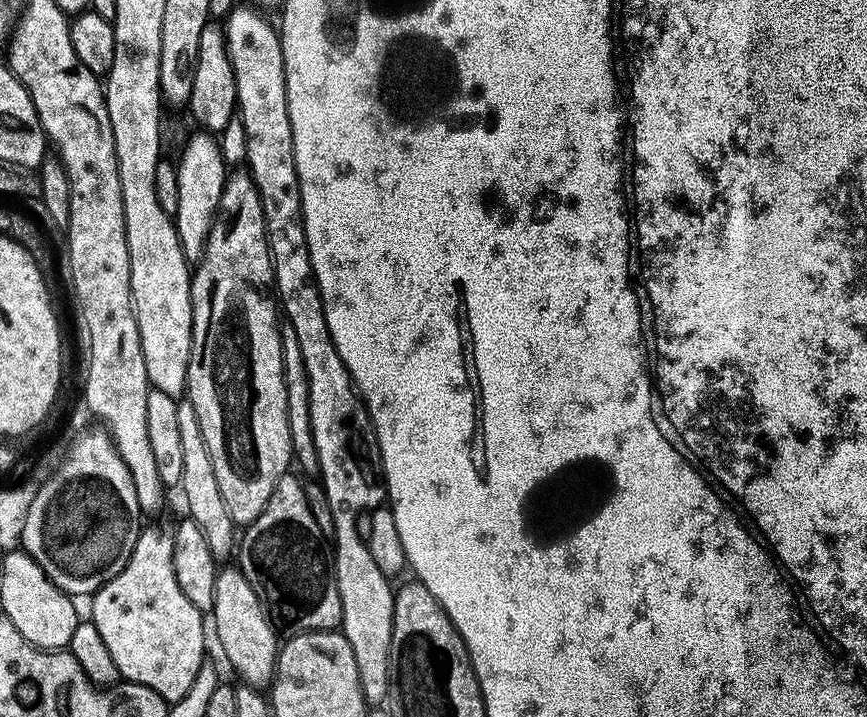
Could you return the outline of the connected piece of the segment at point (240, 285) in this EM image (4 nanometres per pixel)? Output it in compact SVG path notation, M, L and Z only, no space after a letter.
M232 170L222 190L222 198L218 202L218 210L214 222L210 226L208 240L204 244L204 255L200 257L191 273L192 278L192 342L196 349L194 358L188 361L187 399L191 400L198 414L198 426L202 426L202 438L206 438L206 450L210 450L210 462L214 462L214 475L218 478L218 490L222 490L222 502L226 502L226 510L230 510L230 518L237 526L253 524L266 510L266 502L270 502L270 494L274 494L274 486L289 471L288 463L293 463L290 436L290 423L287 422L286 382L283 378L283 352L280 341L280 325L278 319L278 300L274 295L272 278L272 255L266 234L266 218L262 214L262 198L258 194L258 186L254 186L252 176L246 170Z

